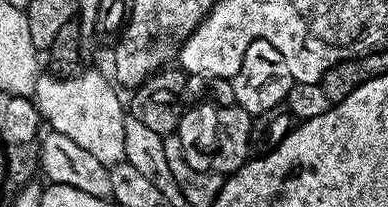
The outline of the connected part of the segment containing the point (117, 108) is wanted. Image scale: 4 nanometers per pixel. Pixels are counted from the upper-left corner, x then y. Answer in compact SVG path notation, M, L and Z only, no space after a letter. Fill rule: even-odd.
M87 71L59 77L51 73L40 74L33 92L38 114L47 119L49 127L86 148L99 162L110 167L122 164L125 158L124 128L127 111L117 92L118 88L106 75Z

